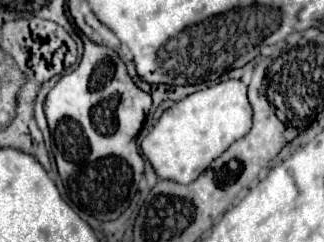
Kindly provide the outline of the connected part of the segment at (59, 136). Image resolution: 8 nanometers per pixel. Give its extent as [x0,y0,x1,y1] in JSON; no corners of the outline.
[43,34,151,220]

